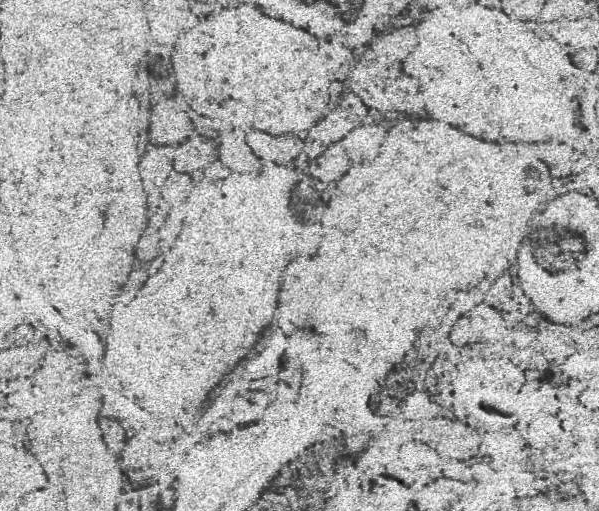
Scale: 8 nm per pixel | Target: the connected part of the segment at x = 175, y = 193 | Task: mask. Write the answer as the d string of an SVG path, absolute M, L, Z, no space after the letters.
M172 171L172 175L166 179L164 183L164 197L170 203L178 203L178 201L186 201L192 193L192 175L190 173L178 173Z

